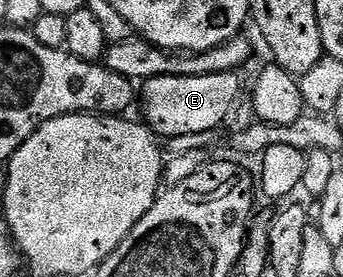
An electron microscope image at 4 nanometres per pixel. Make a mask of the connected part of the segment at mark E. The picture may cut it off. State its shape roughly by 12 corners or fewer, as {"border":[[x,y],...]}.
{"border":[[237,72],[154,76],[140,89],[160,139],[215,132]]}

